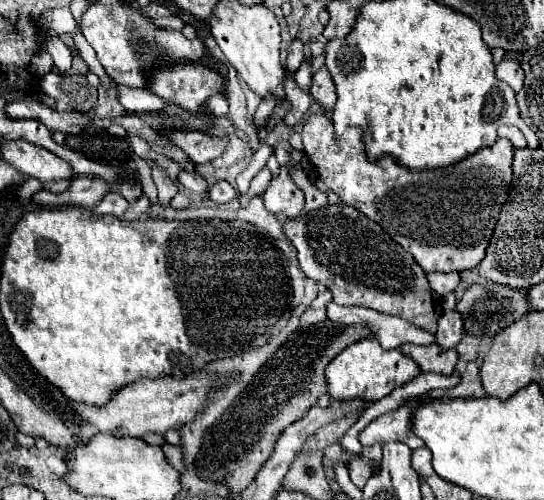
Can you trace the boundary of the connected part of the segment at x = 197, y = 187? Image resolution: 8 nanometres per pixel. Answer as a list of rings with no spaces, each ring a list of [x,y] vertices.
[[[191,169],[181,171],[179,173],[179,183],[191,193],[205,193],[207,191],[207,181],[203,179],[203,175],[199,171],[191,171]]]

